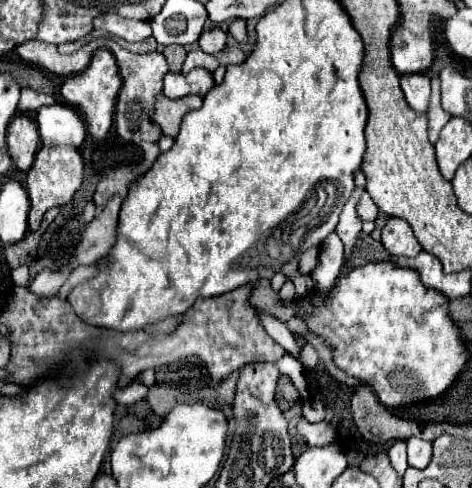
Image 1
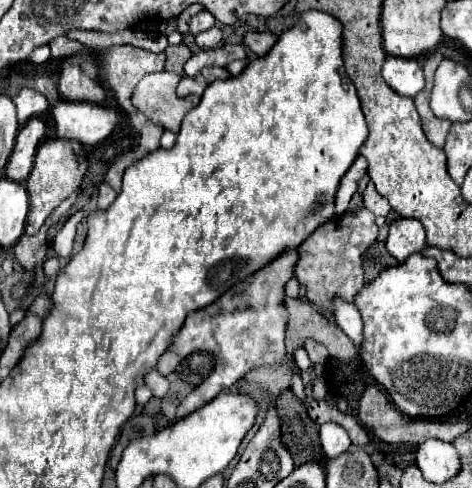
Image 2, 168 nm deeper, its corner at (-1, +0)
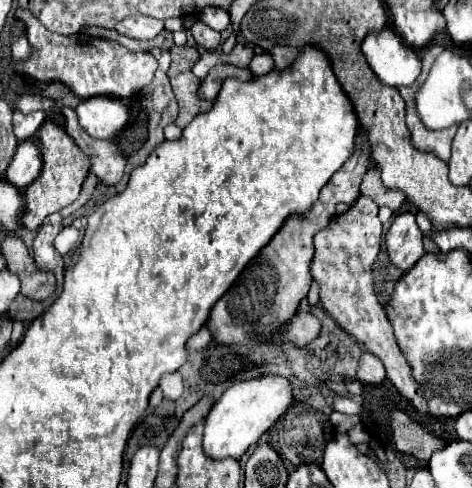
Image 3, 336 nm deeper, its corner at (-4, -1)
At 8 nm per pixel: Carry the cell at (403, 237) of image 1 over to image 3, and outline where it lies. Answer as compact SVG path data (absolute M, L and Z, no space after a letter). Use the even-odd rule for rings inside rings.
M406 211L394 217L386 233L386 249L390 261L402 271L408 271L424 255L422 231L416 225L414 213Z

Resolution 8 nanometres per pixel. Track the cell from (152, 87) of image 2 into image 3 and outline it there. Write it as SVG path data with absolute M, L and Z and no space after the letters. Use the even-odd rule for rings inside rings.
M184 71L172 79L172 89L174 89L178 105L180 105L180 115L176 119L176 125L180 129L184 129L196 115L200 115L212 107L212 101L198 97L200 83L202 83L202 79L198 79L192 71Z

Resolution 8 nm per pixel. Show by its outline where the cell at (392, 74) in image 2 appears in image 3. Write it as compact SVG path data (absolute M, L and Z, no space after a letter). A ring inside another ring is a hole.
M390 25L378 33L370 31L362 41L362 53L376 77L386 85L412 85L420 75L420 57Z

